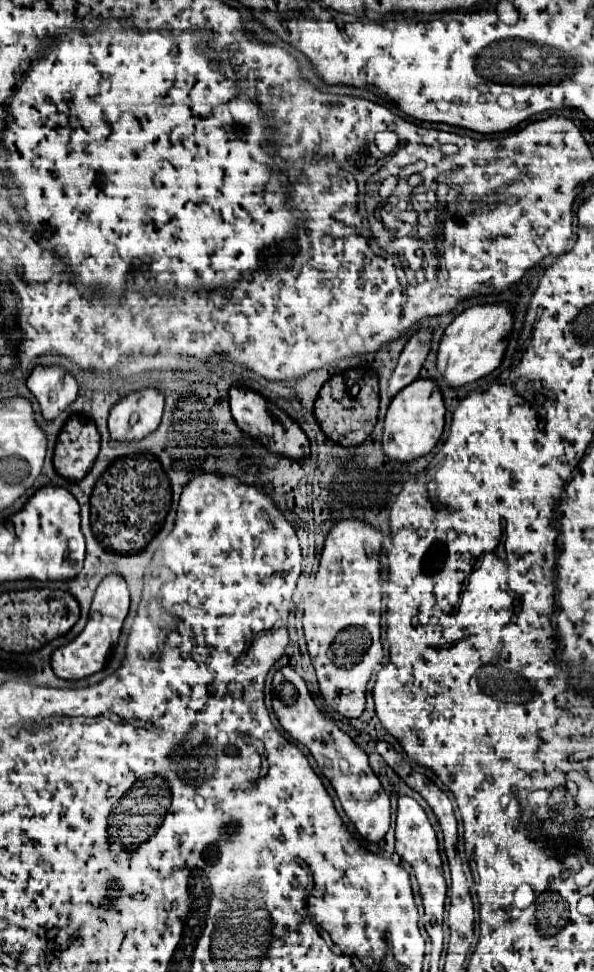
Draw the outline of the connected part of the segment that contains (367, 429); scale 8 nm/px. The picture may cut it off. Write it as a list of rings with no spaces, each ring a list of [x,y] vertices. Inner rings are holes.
[[[358,366],[358,368],[350,368],[346,372],[332,376],[322,386],[318,400],[316,400],[316,406],[314,406],[316,408],[314,412],[316,412],[316,418],[328,438],[332,438],[334,442],[338,442],[342,446],[358,446],[374,430],[374,424],[378,420],[378,402],[380,402],[378,376],[370,368]],[[354,382],[360,384],[360,392],[356,398],[350,398],[346,386],[352,386]]]

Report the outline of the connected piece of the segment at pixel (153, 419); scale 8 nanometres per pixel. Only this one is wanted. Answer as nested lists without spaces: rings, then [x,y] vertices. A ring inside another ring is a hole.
[[[142,388],[130,392],[112,406],[108,430],[116,440],[140,440],[158,428],[162,408],[164,408],[162,390]]]

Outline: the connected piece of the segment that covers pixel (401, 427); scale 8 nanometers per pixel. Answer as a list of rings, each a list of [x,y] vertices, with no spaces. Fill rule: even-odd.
[[[418,378],[412,384],[404,386],[404,390],[400,390],[392,398],[392,404],[384,420],[384,438],[382,438],[384,454],[400,462],[410,462],[428,454],[436,446],[444,430],[444,414],[446,408],[442,400],[442,390],[434,380]]]

